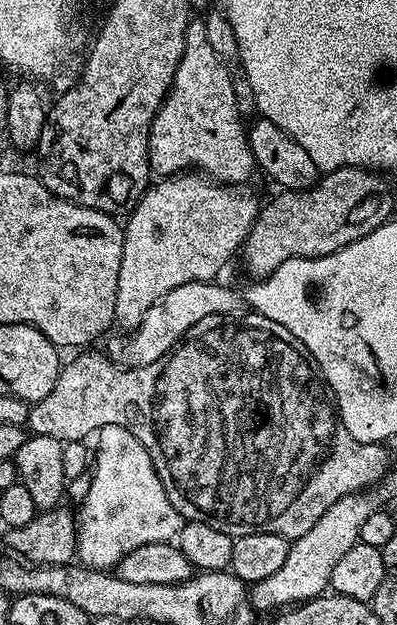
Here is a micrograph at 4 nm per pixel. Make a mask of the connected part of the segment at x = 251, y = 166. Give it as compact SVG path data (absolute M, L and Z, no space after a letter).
M192 21L186 30L184 53L174 74L174 80L166 100L160 105L150 126L150 170L155 176L177 175L183 169L197 169L201 174L224 183L246 185L256 175L254 154L250 148L247 128L242 127L243 116L238 109L236 93L232 89L232 77L224 69L223 62L207 40L205 25L202 21Z

